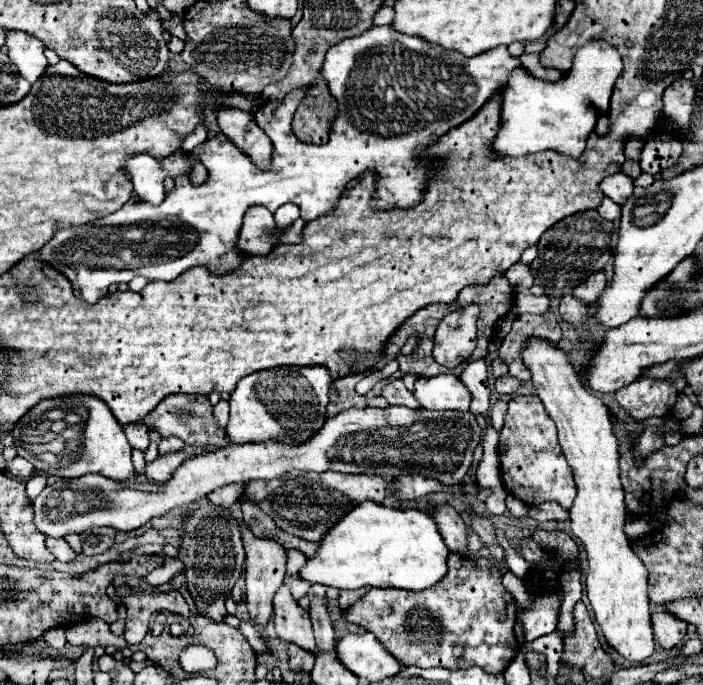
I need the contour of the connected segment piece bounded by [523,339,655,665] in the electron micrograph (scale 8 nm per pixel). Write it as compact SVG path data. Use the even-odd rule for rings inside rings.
M529 341L523 349L523 361L533 373L531 381L533 387L539 395L539 399L545 405L545 411L549 417L555 421L557 431L559 431L559 445L563 449L563 455L567 457L567 463L573 469L575 485L577 485L577 497L575 503L569 511L569 521L571 521L571 531L573 535L583 543L587 551L587 561L589 561L589 571L587 571L587 597L593 607L595 619L603 631L603 637L611 649L615 649L621 657L627 661L639 665L645 663L647 657L655 653L655 637L651 629L651 603L647 597L647 569L641 563L641 559L633 553L629 539L623 533L625 527L625 495L619 479L619 443L613 433L613 417L607 409L607 405L595 397L583 383L577 373L577 369L569 363L567 355L563 349L557 349L555 345L549 345L549 341Z

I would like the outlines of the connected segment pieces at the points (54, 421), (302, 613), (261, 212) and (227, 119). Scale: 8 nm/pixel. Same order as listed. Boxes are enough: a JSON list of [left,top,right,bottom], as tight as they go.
[[11,395,135,481],[273,585,319,655],[239,205,277,255],[217,107,273,167]]

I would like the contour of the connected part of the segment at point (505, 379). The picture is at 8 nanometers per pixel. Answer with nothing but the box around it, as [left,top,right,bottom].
[495,375,519,395]

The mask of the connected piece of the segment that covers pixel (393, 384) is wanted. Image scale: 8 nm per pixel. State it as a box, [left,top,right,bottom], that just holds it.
[381,379,421,409]

